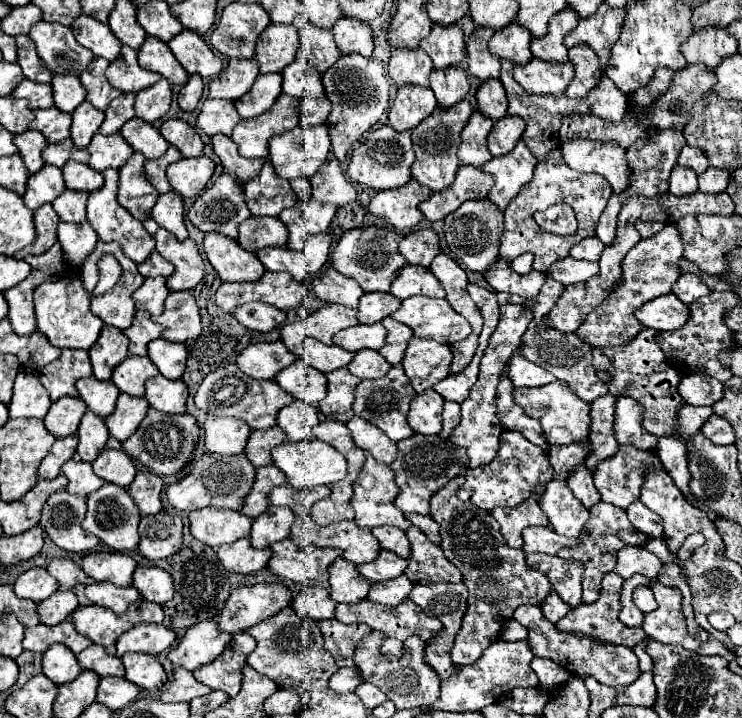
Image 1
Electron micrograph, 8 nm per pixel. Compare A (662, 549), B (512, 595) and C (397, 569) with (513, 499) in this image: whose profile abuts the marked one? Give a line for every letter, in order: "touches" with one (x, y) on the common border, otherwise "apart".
A: apart
B: touches (466, 501)
C: apart

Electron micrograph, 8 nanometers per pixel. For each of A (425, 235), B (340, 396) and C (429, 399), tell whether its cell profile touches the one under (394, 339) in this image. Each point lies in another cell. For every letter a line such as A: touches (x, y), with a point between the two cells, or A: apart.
A: apart
B: apart
C: apart

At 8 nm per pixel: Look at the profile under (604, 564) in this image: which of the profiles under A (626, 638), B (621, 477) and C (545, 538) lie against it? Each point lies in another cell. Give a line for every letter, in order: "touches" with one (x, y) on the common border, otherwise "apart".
A: touches (600, 589)
B: touches (613, 504)
C: touches (569, 547)

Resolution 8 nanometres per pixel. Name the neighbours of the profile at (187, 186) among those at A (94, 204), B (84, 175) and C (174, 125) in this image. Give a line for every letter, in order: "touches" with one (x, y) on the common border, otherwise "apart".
A: apart
B: apart
C: touches (193, 157)

